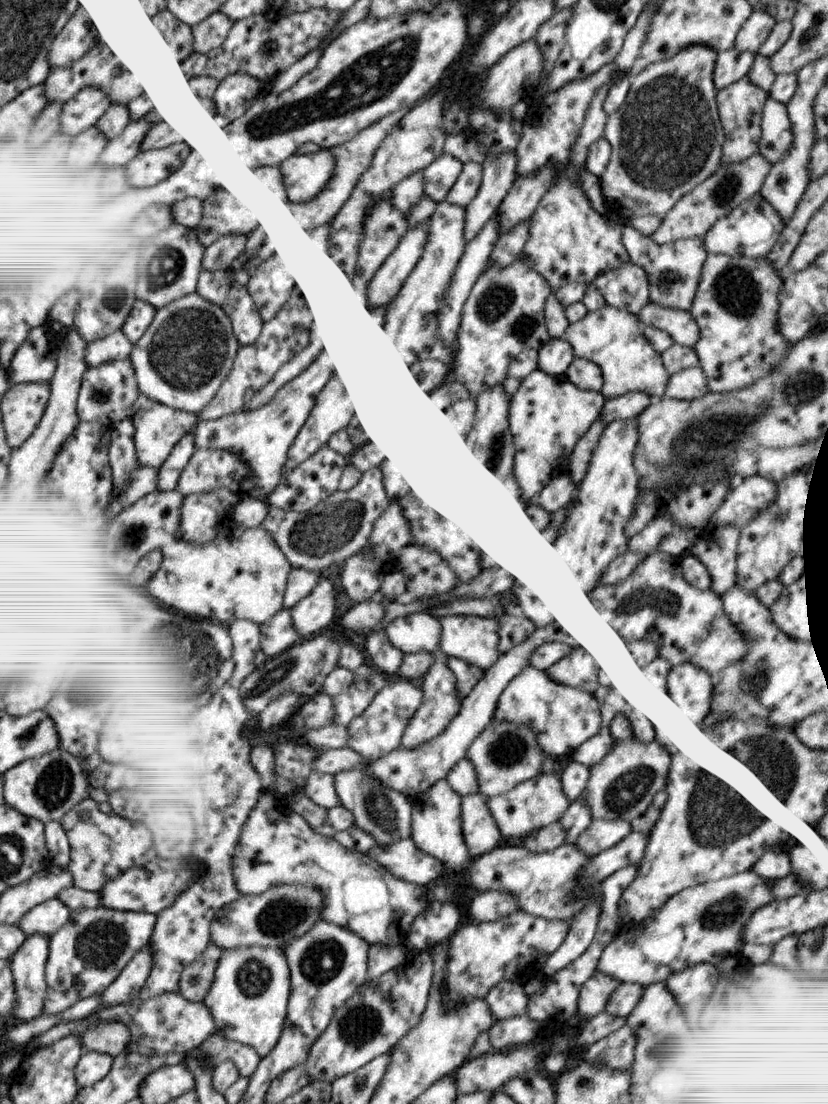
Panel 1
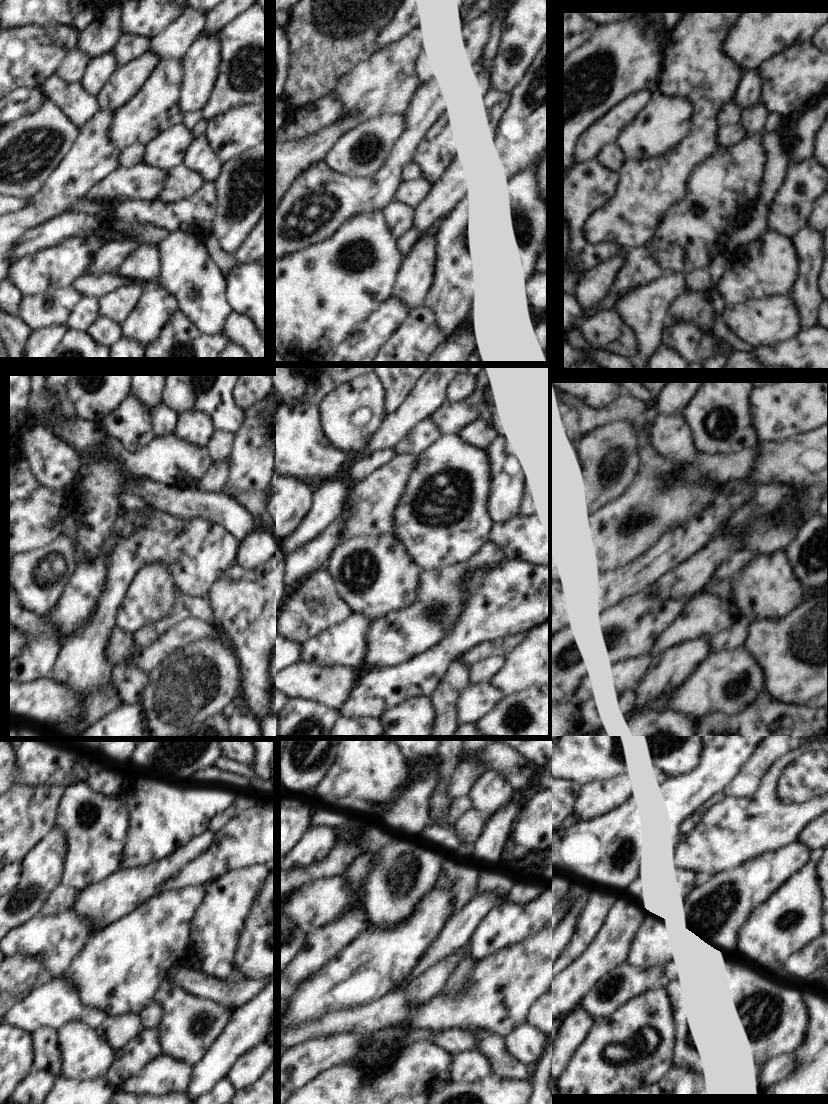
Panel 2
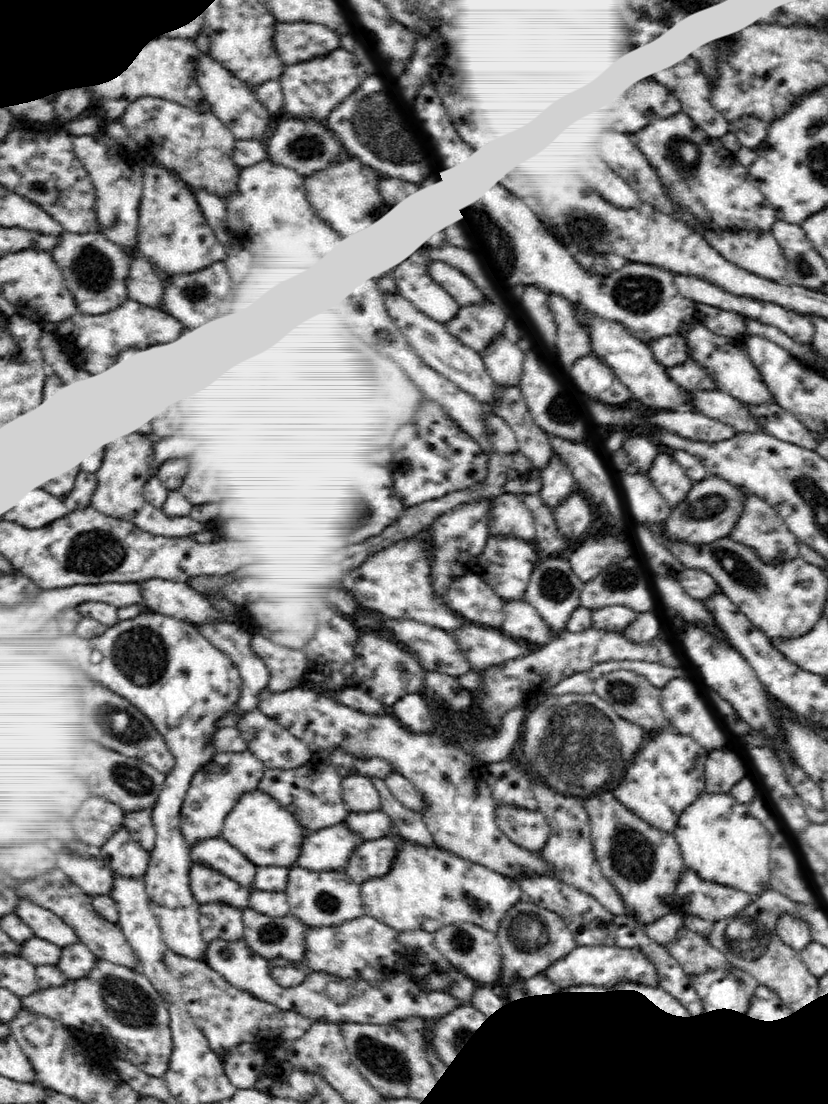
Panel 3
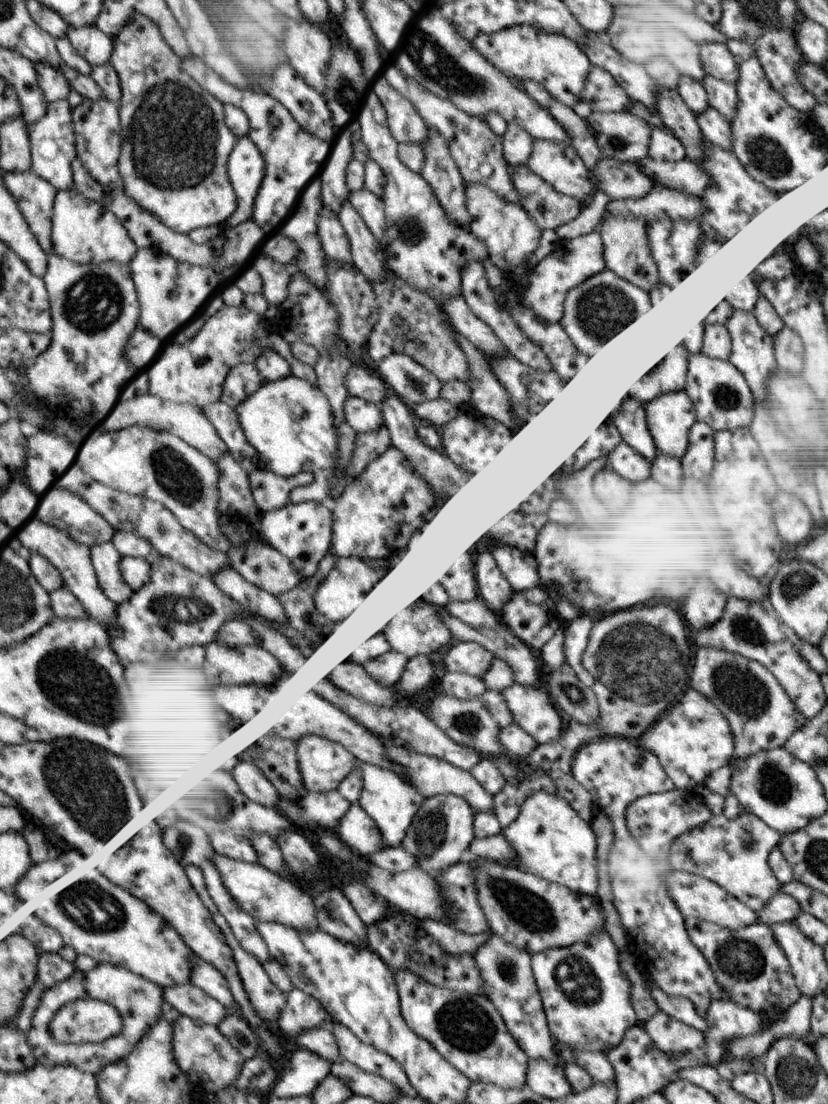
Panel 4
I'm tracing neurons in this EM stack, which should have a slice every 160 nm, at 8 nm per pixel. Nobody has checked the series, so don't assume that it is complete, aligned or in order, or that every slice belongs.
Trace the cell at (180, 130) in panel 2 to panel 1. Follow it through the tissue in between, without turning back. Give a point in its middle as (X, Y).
(150, 168)

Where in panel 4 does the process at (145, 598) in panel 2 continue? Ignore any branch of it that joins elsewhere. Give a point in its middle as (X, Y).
(704, 604)

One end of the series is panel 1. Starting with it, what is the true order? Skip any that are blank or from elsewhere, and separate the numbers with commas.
1, 4, 3, 2

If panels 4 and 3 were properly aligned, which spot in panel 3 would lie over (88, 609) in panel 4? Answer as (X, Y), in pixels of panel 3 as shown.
(452, 242)

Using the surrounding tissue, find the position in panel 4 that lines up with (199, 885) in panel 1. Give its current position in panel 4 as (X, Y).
(630, 890)

